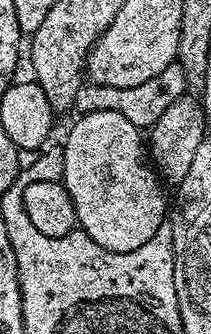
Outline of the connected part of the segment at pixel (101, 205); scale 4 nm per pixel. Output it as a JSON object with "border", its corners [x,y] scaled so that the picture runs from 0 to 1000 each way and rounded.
{"border":[[[422,332],[370,353],[299,428],[289,521],[365,626],[370,677],[507,751],[668,746],[801,644],[801,596],[773,587],[777,551],[706,485],[682,395],[555,335]]]}

